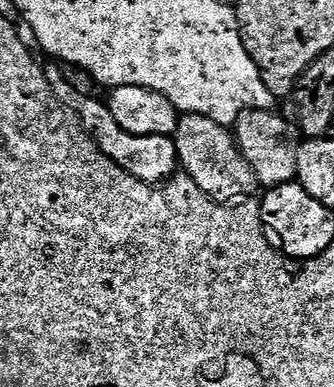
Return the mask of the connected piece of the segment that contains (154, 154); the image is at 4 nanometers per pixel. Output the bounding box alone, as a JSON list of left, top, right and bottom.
[45,63,178,185]

